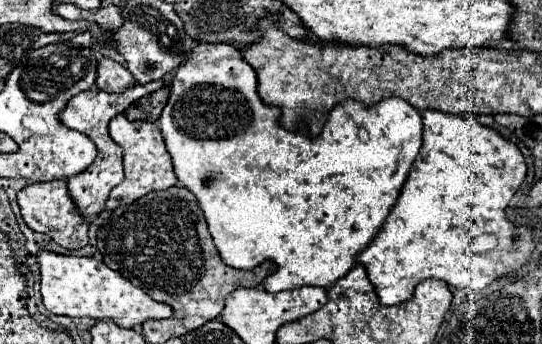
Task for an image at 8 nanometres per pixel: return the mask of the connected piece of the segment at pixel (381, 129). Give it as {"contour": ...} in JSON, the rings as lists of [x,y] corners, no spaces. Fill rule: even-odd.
{"contour":[[[201,43],[191,51],[189,59],[177,69],[177,73],[171,81],[169,101],[159,117],[159,129],[165,139],[165,147],[173,159],[173,171],[175,171],[177,179],[181,181],[181,185],[187,187],[197,197],[199,207],[207,219],[209,233],[213,237],[213,243],[215,243],[223,263],[229,267],[235,267],[235,269],[253,269],[253,267],[261,265],[263,261],[273,261],[277,265],[277,271],[263,281],[263,289],[269,293],[297,289],[303,285],[329,289],[335,281],[339,281],[343,275],[349,273],[349,269],[355,265],[357,253],[371,243],[375,233],[379,233],[379,229],[385,221],[385,215],[389,215],[389,211],[393,209],[393,205],[399,197],[403,181],[405,181],[411,165],[421,149],[421,131],[423,131],[421,125],[423,123],[421,123],[417,109],[399,97],[383,99],[371,107],[361,105],[359,101],[347,99],[343,103],[337,103],[331,109],[327,123],[317,137],[311,139],[309,135],[305,137],[303,133],[289,133],[283,127],[279,127],[279,113],[275,111],[275,107],[267,107],[261,103],[261,99],[257,95],[257,77],[255,77],[253,67],[241,57],[241,51],[237,47],[227,45],[227,43]]]}

